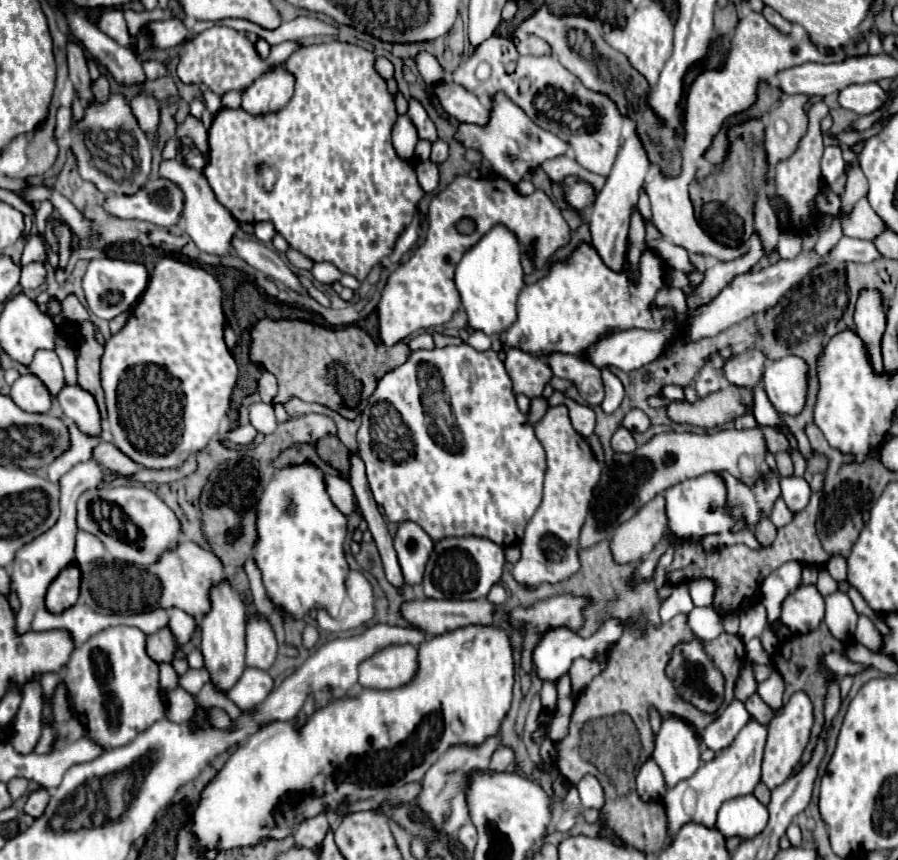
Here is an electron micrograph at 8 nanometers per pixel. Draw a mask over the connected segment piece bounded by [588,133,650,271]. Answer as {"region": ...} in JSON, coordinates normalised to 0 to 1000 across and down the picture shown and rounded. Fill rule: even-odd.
{"region":[[[702,155],[702,159],[695,164],[695,169],[693,169],[693,173],[686,183],[686,190],[682,194],[682,201],[677,203],[677,210],[675,210],[673,220],[666,224],[666,231],[661,236],[661,245],[655,255],[659,285],[661,285],[664,294],[670,299],[670,306],[675,310],[684,313],[684,315],[695,310],[702,250],[704,250],[704,243],[710,236],[710,222],[717,213],[717,206],[719,206],[722,197],[724,197],[724,187],[719,183],[715,164],[708,159],[708,155]]]}

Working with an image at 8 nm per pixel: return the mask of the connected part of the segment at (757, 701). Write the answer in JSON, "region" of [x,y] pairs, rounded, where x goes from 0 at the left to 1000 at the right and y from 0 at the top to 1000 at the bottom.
{"region":[[[837,808],[833,815],[831,815],[831,824],[833,824],[833,829],[837,831],[837,836],[842,836],[844,841],[849,841],[849,843],[855,843],[857,841],[857,836],[862,834],[862,827],[846,813],[846,808]]]}

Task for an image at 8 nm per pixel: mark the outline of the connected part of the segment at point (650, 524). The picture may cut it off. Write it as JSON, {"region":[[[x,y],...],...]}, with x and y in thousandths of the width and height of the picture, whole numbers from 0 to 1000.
{"region":[[[731,576],[724,585],[719,585],[710,597],[688,610],[682,622],[682,648],[686,655],[706,655],[722,645],[731,631],[742,620],[742,597],[739,597],[739,578]]]}

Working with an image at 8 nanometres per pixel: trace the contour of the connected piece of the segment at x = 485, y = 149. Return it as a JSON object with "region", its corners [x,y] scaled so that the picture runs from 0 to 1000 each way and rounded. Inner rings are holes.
{"region":[[[561,108],[552,110],[546,143],[541,148],[514,143],[510,148],[508,159],[514,162],[519,171],[535,176],[539,185],[550,194],[550,199],[572,215],[579,213],[592,194],[601,194],[608,185],[630,180],[635,173],[635,169],[630,169],[630,164],[626,164],[621,157],[606,152],[597,143],[592,143],[590,136],[577,122],[561,113]]]}

